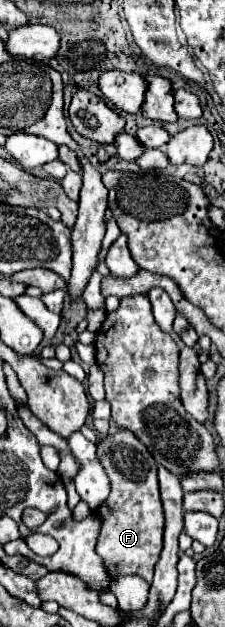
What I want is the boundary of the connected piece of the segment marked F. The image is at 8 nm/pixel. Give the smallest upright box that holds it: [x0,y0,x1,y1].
[95,430,165,582]

